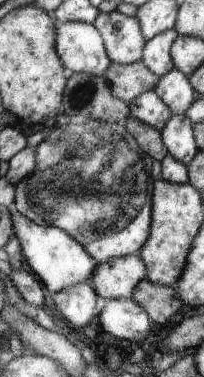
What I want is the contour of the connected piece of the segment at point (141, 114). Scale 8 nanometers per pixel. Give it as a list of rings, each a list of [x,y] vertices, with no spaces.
[[[154,91],[136,97],[129,104],[128,109],[130,109],[130,116],[140,119],[140,122],[148,123],[148,126],[153,126],[161,132],[173,115],[171,107]]]

